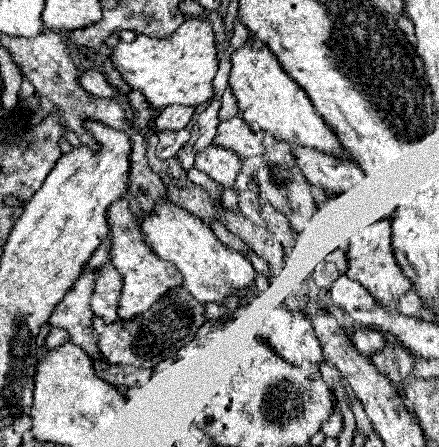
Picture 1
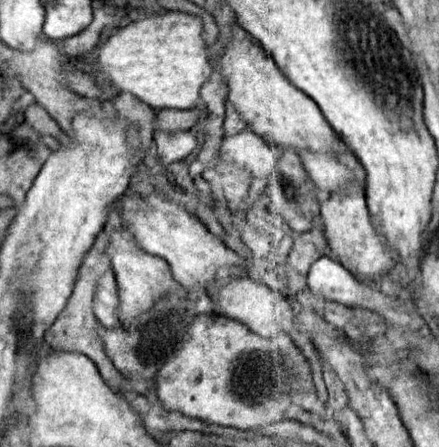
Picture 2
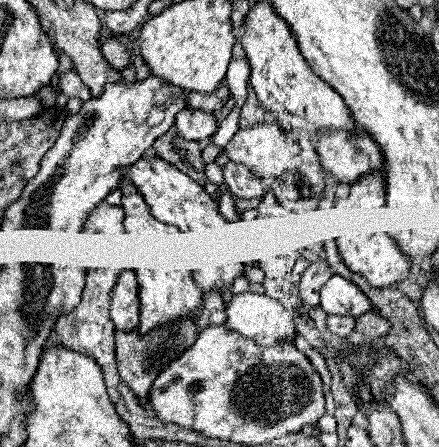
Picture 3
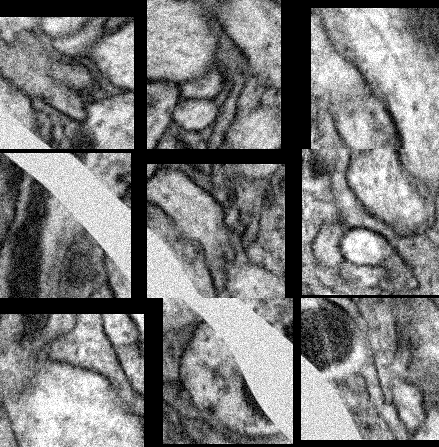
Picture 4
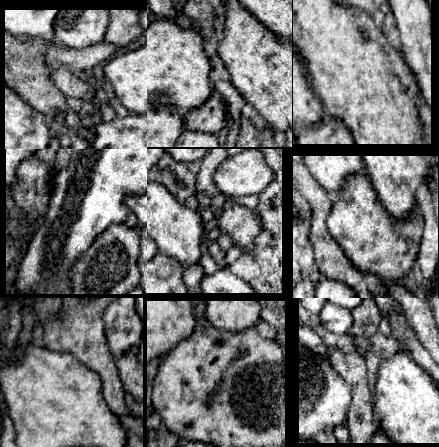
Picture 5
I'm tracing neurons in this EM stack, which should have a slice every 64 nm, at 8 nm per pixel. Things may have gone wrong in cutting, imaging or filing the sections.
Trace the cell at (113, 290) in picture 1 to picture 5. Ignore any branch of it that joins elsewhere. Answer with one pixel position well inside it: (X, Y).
(123, 326)

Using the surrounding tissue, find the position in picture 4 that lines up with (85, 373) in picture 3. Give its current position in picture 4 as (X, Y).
(90, 383)

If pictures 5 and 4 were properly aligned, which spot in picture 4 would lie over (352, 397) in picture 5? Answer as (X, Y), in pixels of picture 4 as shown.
(380, 347)

